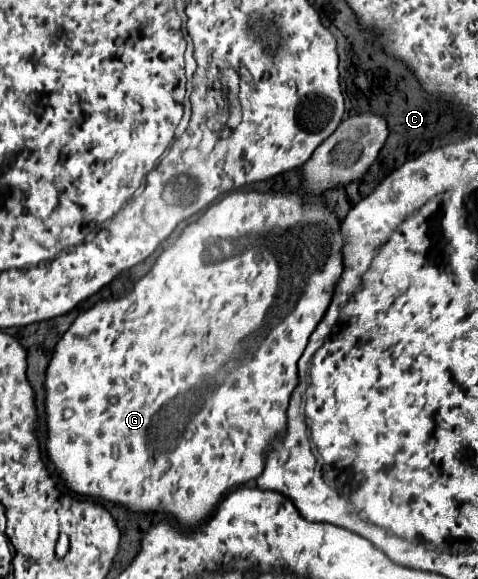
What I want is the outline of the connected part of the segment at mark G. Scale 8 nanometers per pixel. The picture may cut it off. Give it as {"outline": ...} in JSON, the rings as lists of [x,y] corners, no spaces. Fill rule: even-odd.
{"outline":[[[236,190],[224,196],[220,202],[212,204],[198,220],[182,221],[187,224],[178,240],[156,258],[152,270],[136,282],[134,290],[120,298],[96,302],[92,308],[82,312],[58,340],[44,378],[44,412],[46,454],[56,474],[70,492],[84,498],[120,504],[130,512],[164,512],[172,516],[172,520],[180,528],[192,528],[212,514],[212,510],[228,490],[258,478],[266,462],[264,448],[268,450],[272,442],[276,442],[276,438],[284,436],[286,408],[294,388],[298,386],[296,364],[316,324],[324,318],[324,312],[328,310],[334,296],[334,288],[342,278],[342,246],[346,244],[346,236],[340,230],[336,210],[328,202],[306,202],[298,192]],[[300,276],[304,276],[304,284],[298,282]]]}

